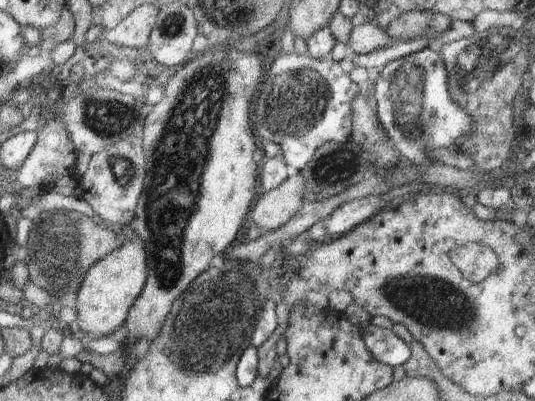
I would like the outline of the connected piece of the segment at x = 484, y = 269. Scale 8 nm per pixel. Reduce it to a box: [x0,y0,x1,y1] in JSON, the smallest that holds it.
[448,243,499,283]

